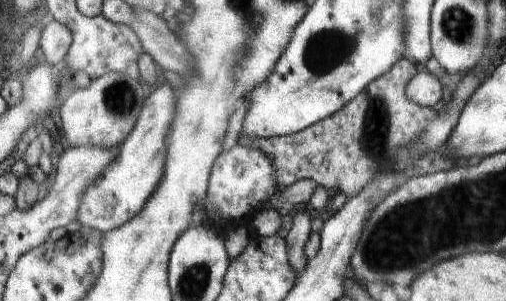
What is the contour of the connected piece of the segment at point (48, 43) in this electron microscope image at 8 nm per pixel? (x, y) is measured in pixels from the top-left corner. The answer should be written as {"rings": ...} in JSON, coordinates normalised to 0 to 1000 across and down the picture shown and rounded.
{"rings":[[[99,60],[91,73],[77,143],[77,159],[83,163],[93,206],[119,216],[134,193],[142,150],[146,150],[146,103],[130,76]]]}

